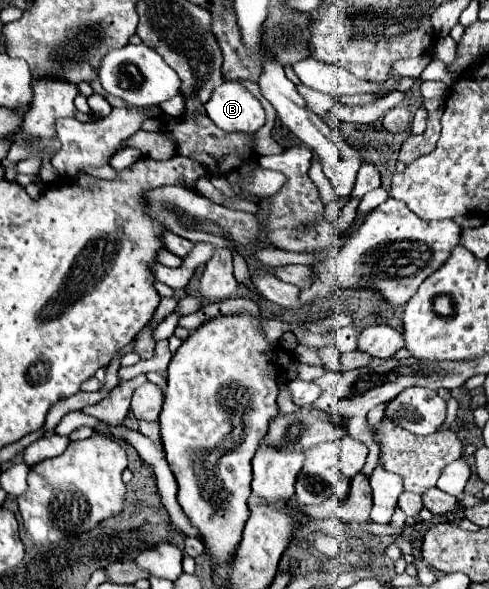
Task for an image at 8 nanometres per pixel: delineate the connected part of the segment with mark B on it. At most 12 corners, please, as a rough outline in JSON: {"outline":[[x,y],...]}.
{"outline":[[234,81],[204,107],[222,131],[256,133],[260,101]]}

